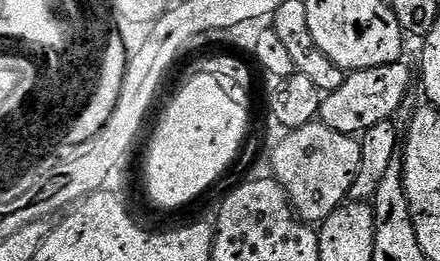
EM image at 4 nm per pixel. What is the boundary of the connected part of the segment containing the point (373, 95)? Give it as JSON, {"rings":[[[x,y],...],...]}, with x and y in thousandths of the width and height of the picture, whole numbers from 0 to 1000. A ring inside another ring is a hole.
{"rings":[[[909,234],[795,276],[775,341],[757,341],[732,368],[723,467],[777,517],[814,521],[848,479],[895,460],[930,379],[934,341],[934,280],[920,245]]]}

